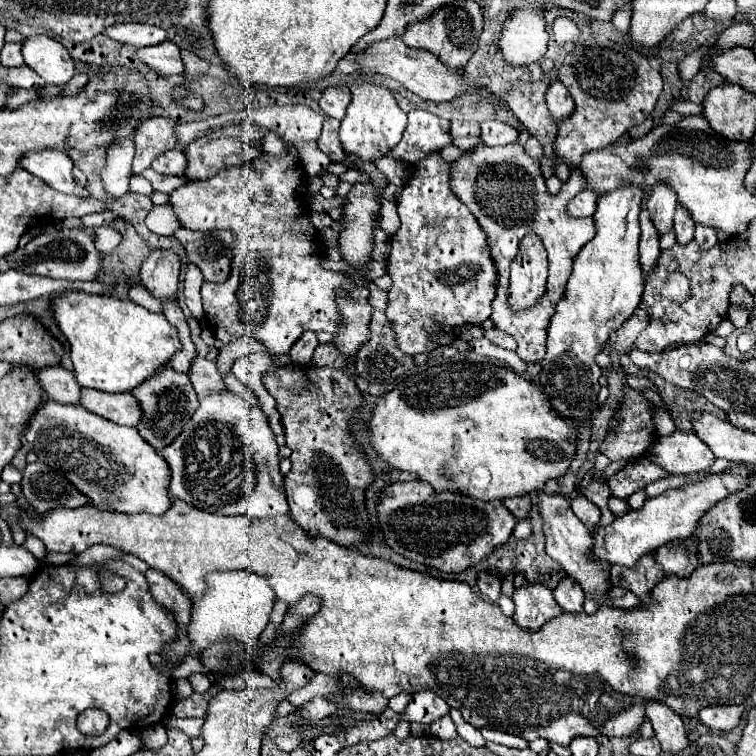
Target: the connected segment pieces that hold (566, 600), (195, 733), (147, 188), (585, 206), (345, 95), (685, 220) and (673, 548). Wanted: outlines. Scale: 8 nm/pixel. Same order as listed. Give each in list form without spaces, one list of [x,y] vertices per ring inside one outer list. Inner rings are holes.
[[[564,576],[554,590],[554,598],[564,612],[578,614],[578,612],[582,612],[582,604],[584,604],[586,596],[584,596],[584,590],[580,588],[580,584],[574,578]]]
[[[172,717],[167,723],[167,729],[179,729],[183,731],[190,738],[195,738],[200,736],[201,728],[204,724],[203,718],[176,718]]]
[[[132,174],[132,178],[130,178],[130,190],[136,190],[136,192],[140,192],[140,194],[152,194],[152,192],[154,192],[152,184],[150,184],[146,178],[134,176],[134,174]]]
[[[582,190],[578,196],[574,196],[574,200],[570,200],[570,204],[566,204],[566,212],[570,212],[570,216],[574,218],[592,216],[594,210],[596,210],[596,202],[592,202],[590,190]]]
[[[328,88],[322,92],[320,108],[330,118],[342,120],[348,104],[350,104],[350,90],[346,90],[346,88]]]
[[[680,204],[674,214],[674,230],[678,244],[688,244],[694,238],[694,220],[690,220],[690,212],[686,212]]]
[[[688,538],[686,544],[664,544],[658,548],[654,554],[658,564],[662,564],[666,574],[676,574],[676,576],[690,576],[698,566],[698,540]]]

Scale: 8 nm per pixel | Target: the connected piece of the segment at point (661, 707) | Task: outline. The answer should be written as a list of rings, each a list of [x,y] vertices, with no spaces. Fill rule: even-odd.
[[[646,700],[644,710],[646,718],[652,722],[654,736],[660,740],[664,752],[678,754],[690,744],[684,732],[684,722],[672,708],[656,700]]]

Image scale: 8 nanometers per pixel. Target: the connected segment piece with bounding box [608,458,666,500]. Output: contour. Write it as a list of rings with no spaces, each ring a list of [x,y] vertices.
[[[642,458],[626,464],[622,470],[612,474],[608,478],[608,486],[616,498],[628,500],[630,494],[660,478],[666,478],[666,472],[662,472],[662,468],[658,468],[656,464],[650,464],[648,458]]]

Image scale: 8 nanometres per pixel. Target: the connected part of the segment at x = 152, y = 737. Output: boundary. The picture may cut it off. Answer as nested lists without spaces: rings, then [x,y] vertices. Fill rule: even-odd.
[[[153,724],[143,729],[142,748],[157,749],[164,746],[167,742],[167,729],[158,724]],[[147,730],[147,731],[146,731]],[[154,730],[154,731],[153,731]]]

